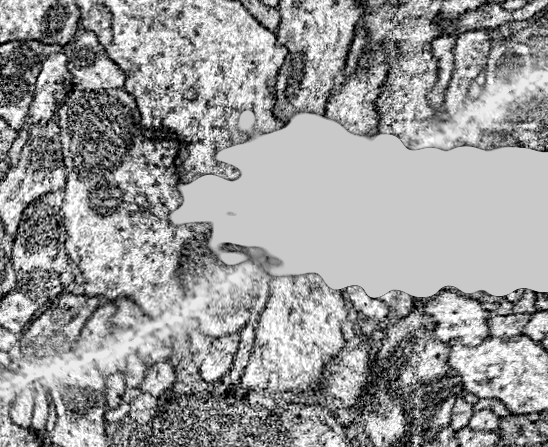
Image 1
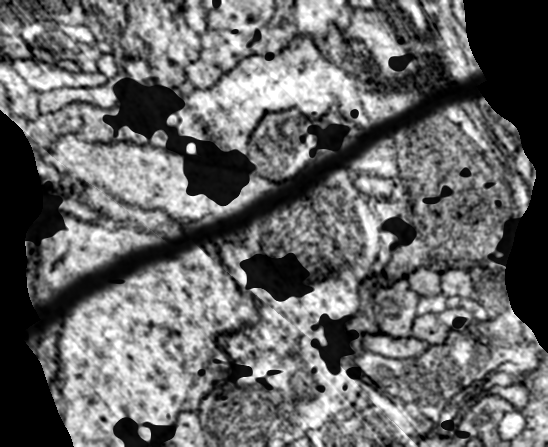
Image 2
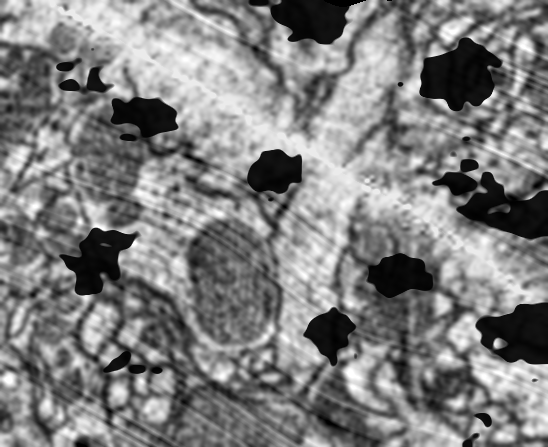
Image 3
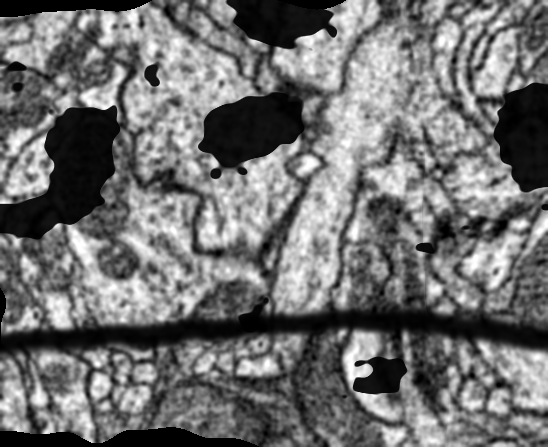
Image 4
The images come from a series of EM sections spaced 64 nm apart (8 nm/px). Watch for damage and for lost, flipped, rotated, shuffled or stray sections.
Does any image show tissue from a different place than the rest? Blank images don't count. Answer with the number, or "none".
none

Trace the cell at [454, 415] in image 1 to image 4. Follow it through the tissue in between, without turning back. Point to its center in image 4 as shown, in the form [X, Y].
[473, 398]

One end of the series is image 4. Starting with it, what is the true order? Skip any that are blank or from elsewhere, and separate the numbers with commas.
4, 3, 2, 1

